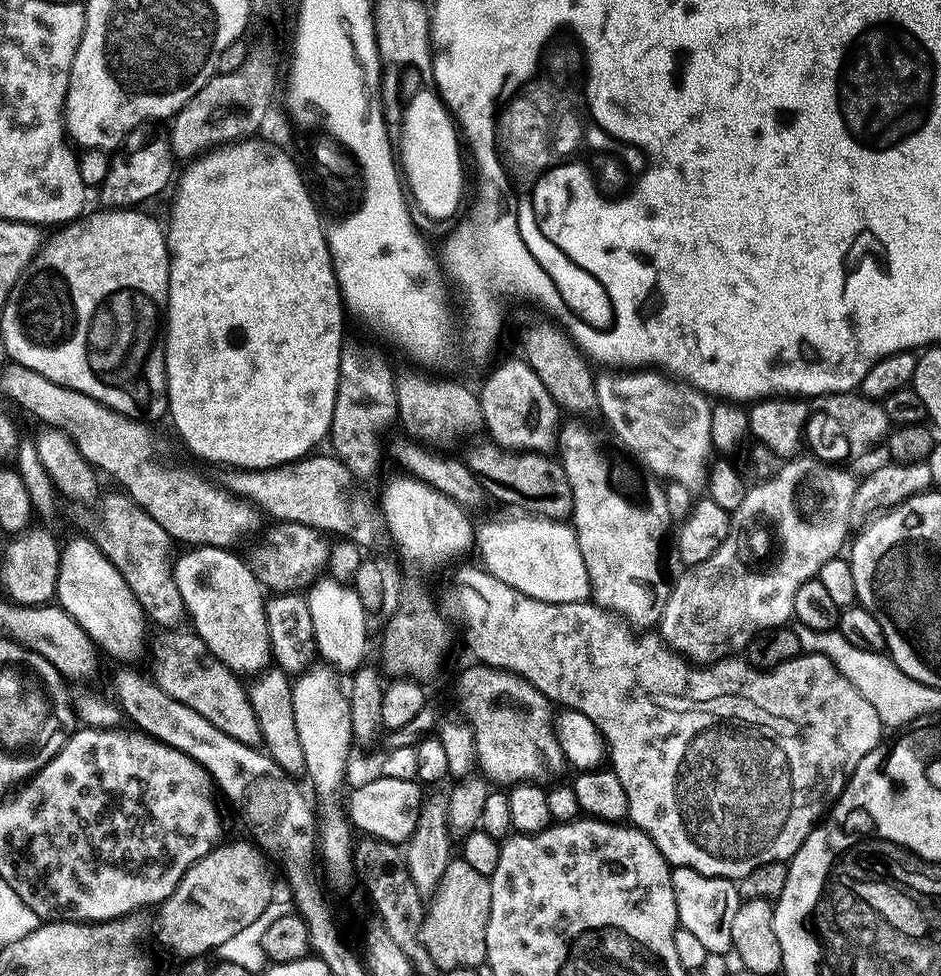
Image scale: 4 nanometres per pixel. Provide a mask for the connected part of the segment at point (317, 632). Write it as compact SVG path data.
M324 578L307 593L306 599L310 606L310 618L314 618L314 638L319 659L340 674L351 674L365 667L370 616L364 611L355 587Z

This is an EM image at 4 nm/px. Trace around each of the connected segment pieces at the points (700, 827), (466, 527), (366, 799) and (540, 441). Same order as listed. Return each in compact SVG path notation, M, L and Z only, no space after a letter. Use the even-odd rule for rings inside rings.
M480 566L462 569L456 580L460 583L460 608L464 611L464 624L468 627L468 648L480 659L477 661L489 668L500 668L529 680L553 705L561 704L561 709L586 714L586 718L598 726L610 755L611 771L616 773L618 782L622 782L622 787L626 789L628 820L652 839L668 859L669 865L693 868L698 870L698 874L721 876L739 882L746 874L750 874L750 870L766 862L791 860L802 842L806 842L812 829L821 823L826 810L836 803L848 785L848 779L855 773L858 762L862 762L870 750L881 747L882 725L877 711L854 686L850 686L850 682L846 682L846 678L842 678L834 662L825 656L813 652L801 654L790 662L767 670L752 667L744 658L729 658L707 666L693 666L663 643L659 635L636 635L626 624L599 608L595 602L551 604L535 600L506 586L506 582L494 578Z
M403 478L404 480L392 480L388 484L388 489L384 492L384 512L382 508L382 520L388 523L388 532L392 535L392 540L396 544L401 544L404 547L404 556L408 560L417 560L420 564L436 564L440 559L452 560L455 556L460 556L469 547L474 544L474 524L468 521L469 513L456 505L450 498L446 498L446 494L442 494L438 490L434 490L430 485L423 484L420 480L415 478Z
M377 775L376 780L368 780L361 788L347 793L346 811L353 829L360 828L369 837L397 846L407 845L416 830L420 811L426 803L425 789L416 780L386 778Z
M517 358L508 360L493 376L484 380L484 385L478 388L484 428L489 432L491 443L505 450L515 450L518 453L551 453L558 444L558 433L562 427L562 409L554 402L550 390L542 386L542 378L528 365L527 360Z

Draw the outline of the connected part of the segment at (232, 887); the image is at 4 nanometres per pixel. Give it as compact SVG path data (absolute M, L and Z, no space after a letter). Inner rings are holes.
M245 840L217 844L186 870L176 891L159 905L160 940L174 955L204 956L207 952L215 953L222 942L229 941L234 934L254 923L274 900L269 861L255 843Z

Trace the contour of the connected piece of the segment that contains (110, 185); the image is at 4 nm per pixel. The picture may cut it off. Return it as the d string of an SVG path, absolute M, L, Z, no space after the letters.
M151 123L141 124L139 128L129 132L124 143L115 149L113 156L116 157L108 168L104 189L100 192L100 200L104 203L101 205L105 209L144 206L147 200L154 199L168 183L173 183L172 137L167 127L153 126Z

